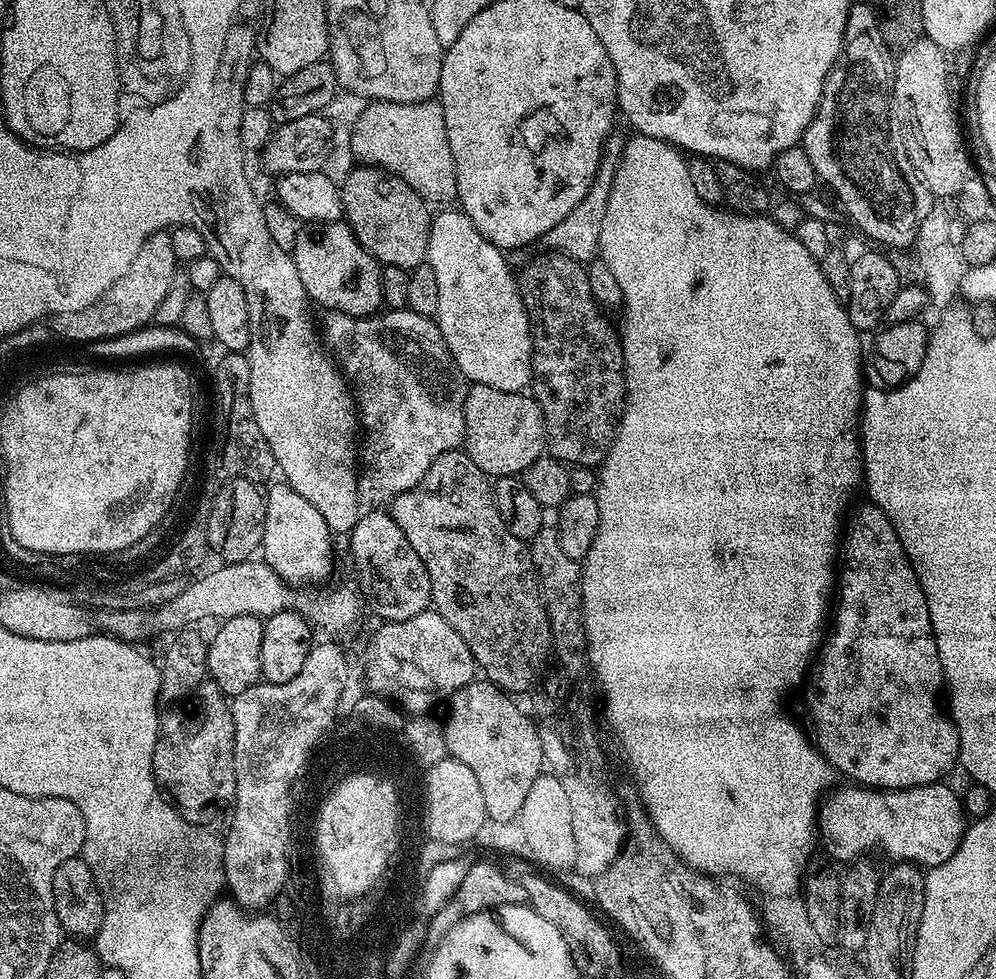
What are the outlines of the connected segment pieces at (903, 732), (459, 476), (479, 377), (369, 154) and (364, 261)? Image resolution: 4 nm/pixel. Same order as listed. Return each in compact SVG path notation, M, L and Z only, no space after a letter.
M871 502L864 505L847 521L842 532L842 562L844 558L844 569L838 572L838 595L834 600L834 615L831 617L830 631L822 644L819 653L820 665L815 665L812 680L812 693L808 696L808 708L812 711L812 728L810 736L815 746L837 773L849 776L849 781L857 785L873 790L895 790L897 788L912 788L915 784L934 784L945 779L944 775L953 767L957 767L960 758L960 739L956 733L956 726L952 717L946 711L942 703L942 689L945 687L944 671L938 654L936 639L932 637L930 626L930 610L926 606L926 594L920 585L918 574L914 574L914 566L910 558L906 558L906 550L902 550L902 542L898 542L898 534L886 518L881 508L877 508Z
M463 450L438 457L426 474L410 490L398 494L390 505L394 522L402 526L414 554L422 558L432 587L431 607L458 630L462 642L470 646L476 667L492 684L500 681L508 688L524 688L547 648L547 625L541 611L540 583L532 553L523 540L514 538L498 514L493 485Z
M452 210L437 211L432 217L426 261L438 281L436 325L465 380L494 386L494 390L524 392L532 378L532 336L517 277L514 272L512 276L512 268L504 257L507 255L478 234L474 222L470 222L463 210L448 211Z
M433 98L403 104L402 102L386 102L377 100L367 105L368 109L356 120L352 128L352 152L361 156L363 163L368 166L383 168L386 172L392 172L406 186L410 186L423 200L432 206L448 206L456 200L456 171L454 170L454 158L450 154L450 142L446 138L446 118L439 99Z
M305 223L291 250L298 278L306 286L313 305L321 304L328 312L351 316L371 316L381 311L384 299L380 289L381 265L358 242L347 223Z

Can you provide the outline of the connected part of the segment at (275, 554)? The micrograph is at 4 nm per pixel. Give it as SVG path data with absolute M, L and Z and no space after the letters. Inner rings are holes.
M272 482L267 488L263 497L264 563L272 567L274 574L293 586L316 586L327 581L324 579L332 572L334 533L326 526L322 514L318 514L318 510L314 510L314 506L310 506L310 502L302 498L302 494L295 492L286 483Z

